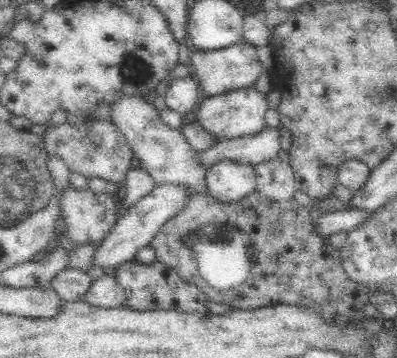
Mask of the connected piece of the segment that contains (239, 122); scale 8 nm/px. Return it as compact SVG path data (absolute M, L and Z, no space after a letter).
M254 86L222 92L215 96L208 96L201 101L198 111L198 123L207 129L211 135L221 137L221 140L231 140L245 135L252 135L262 131L266 126L266 113L269 110L267 94Z

